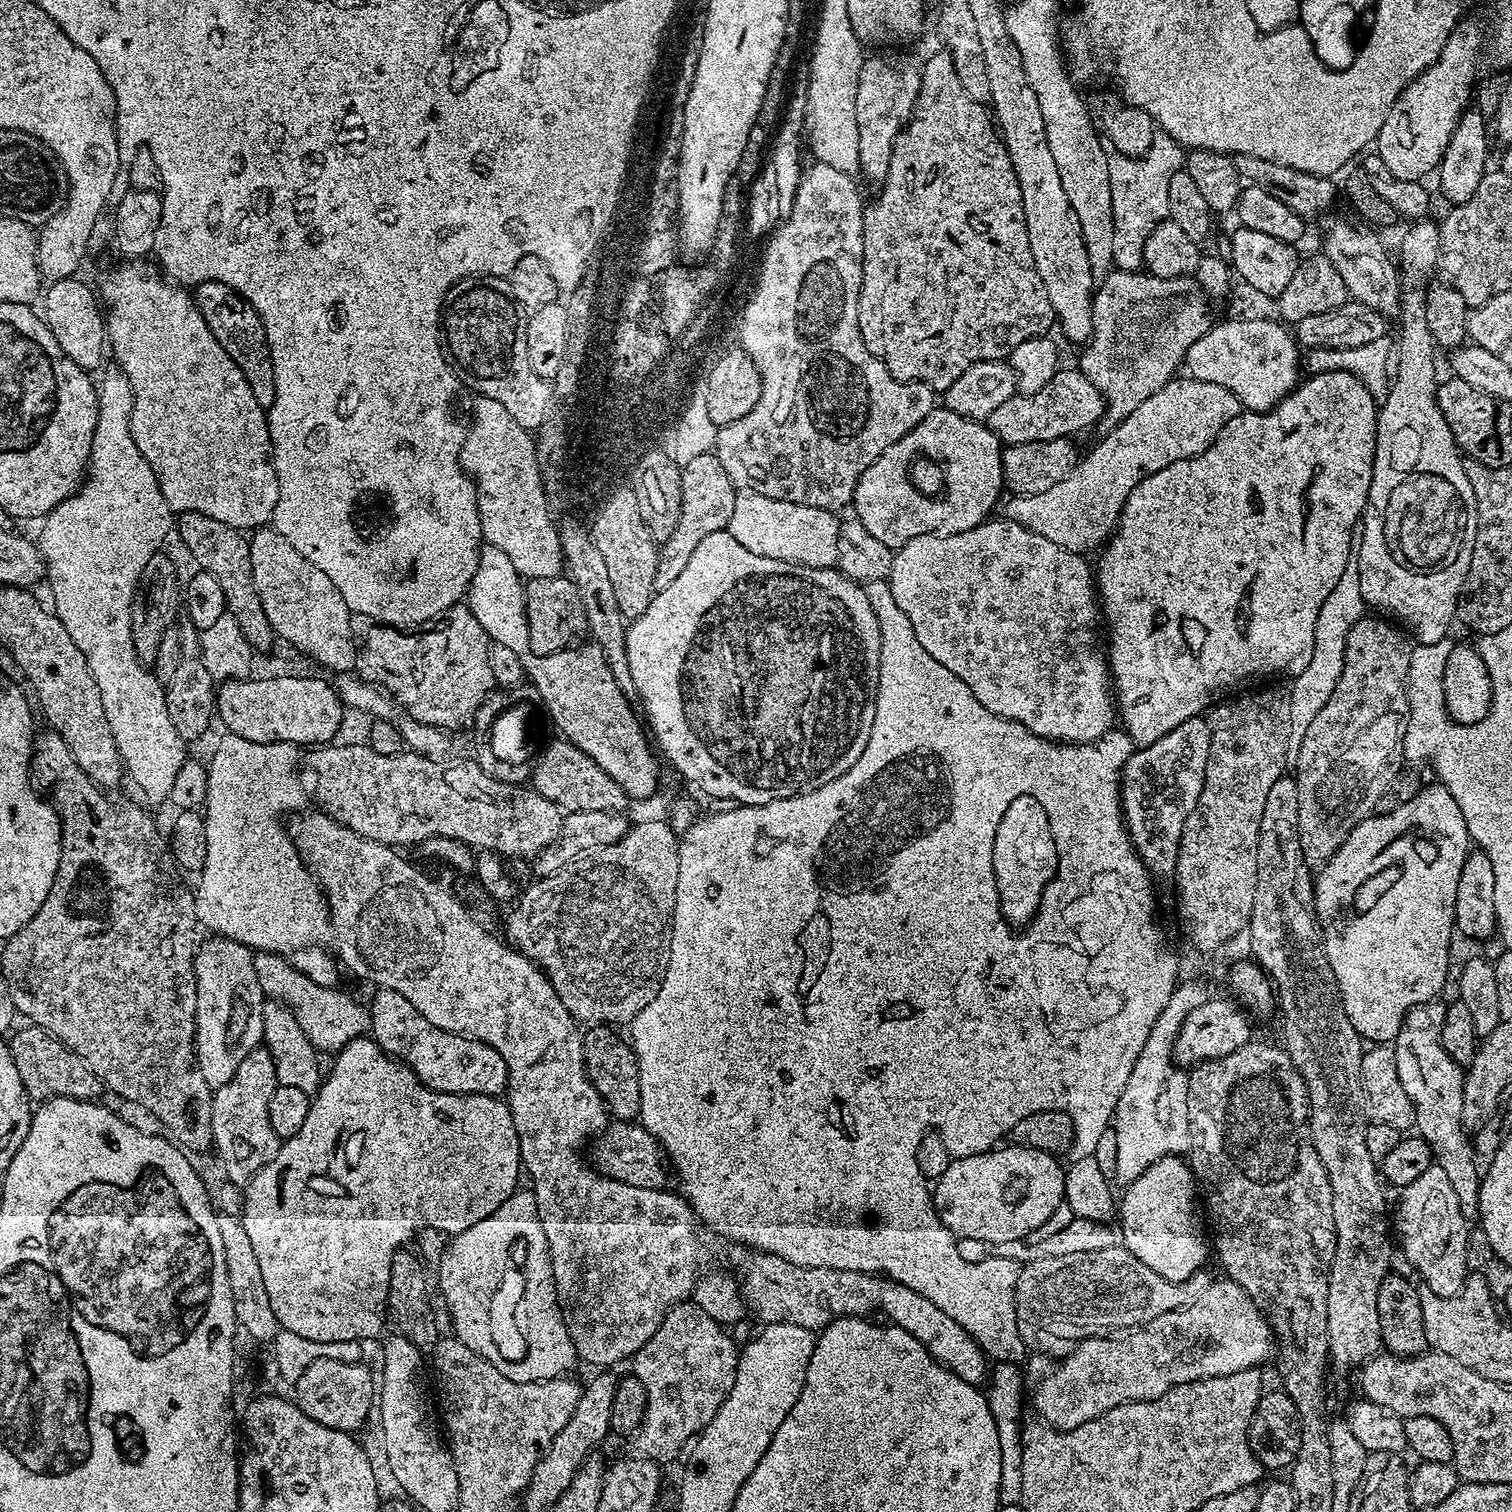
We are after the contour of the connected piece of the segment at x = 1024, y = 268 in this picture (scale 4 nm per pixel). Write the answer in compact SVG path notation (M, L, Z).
M951 51L944 54L929 55L923 61L920 78L920 97L916 100L916 109L912 119L904 125L896 148L892 151L890 170L883 181L884 189L873 204L869 203L864 210L864 270L860 287L858 322L860 333L874 358L883 360L886 370L894 378L905 382L929 384L934 390L943 390L970 366L983 360L1004 360L1011 357L1012 351L1022 342L1035 336L1051 333L1056 320L1056 312L1050 302L1050 294L1046 294L1046 286L1038 272L1034 254L1030 248L1030 234L1026 224L1022 190L1018 186L1018 178L1014 174L1014 166L1010 162L1010 154L990 115L983 103L975 101L962 86L957 61Z

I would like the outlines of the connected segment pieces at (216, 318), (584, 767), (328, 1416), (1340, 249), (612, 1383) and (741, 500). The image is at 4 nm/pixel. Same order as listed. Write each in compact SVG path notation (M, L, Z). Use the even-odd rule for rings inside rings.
M207 280L195 285L194 299L196 308L206 318L206 326L210 326L210 334L218 338L222 350L246 374L246 382L250 382L250 390L254 390L254 398L265 410L274 402L276 387L274 386L274 362L270 354L270 346L266 338L266 330L262 326L262 318L250 306L239 292L217 280Z
M565 738L557 739L553 744L545 743L544 753L542 748L535 757L536 769L533 770L530 781L534 791L542 798L557 804L565 813L596 810L623 813L626 809L624 807L630 804L630 799L622 786L578 746Z
M320 1360L307 1367L294 1384L294 1402L314 1422L330 1426L334 1430L355 1433L364 1424L364 1419L374 1412L374 1397L378 1392L377 1381L372 1381L372 1372L361 1362L348 1367L344 1364Z
M1336 220L1324 232L1323 255L1329 257L1332 264L1342 274L1342 282L1346 282L1346 290L1349 297L1357 304L1365 304L1374 310L1378 310L1386 318L1395 317L1400 310L1400 270L1397 261L1380 245L1379 231L1368 226L1361 226L1359 223L1351 224L1348 220Z
M612 1370L597 1372L600 1373L589 1384L583 1385L581 1400L578 1402L577 1408L569 1415L565 1428L549 1445L537 1464L531 1481L534 1490L526 1490L526 1495L531 1500L540 1502L540 1500L550 1501L550 1498L554 1498L554 1494L558 1494L558 1490L562 1490L562 1486L566 1486L566 1482L572 1482L570 1474L576 1474L576 1471L584 1465L584 1461L597 1451L596 1447L607 1438L608 1432L610 1433L612 1428L610 1410L614 1406L618 1376L615 1376L612 1373L615 1371Z
M740 490L734 498L734 514L730 514L726 531L746 550L754 550L754 554L811 568L836 568L840 525L837 513Z

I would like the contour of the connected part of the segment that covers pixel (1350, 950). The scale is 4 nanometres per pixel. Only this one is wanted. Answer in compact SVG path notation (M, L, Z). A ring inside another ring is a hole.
M1432 782L1429 788L1421 790L1417 796L1409 798L1405 804L1400 804L1393 810L1392 816L1373 814L1366 817L1342 842L1342 846L1315 873L1314 887L1316 889L1316 917L1320 919L1320 929L1324 932L1324 949L1326 958L1330 958L1330 970L1334 970L1334 978L1338 982L1340 997L1346 1010L1346 1018L1354 1026L1361 1038L1368 1042L1395 1041L1398 1030L1402 1026L1404 1016L1419 1004L1437 999L1448 980L1448 951L1452 948L1455 925L1455 898L1457 897L1458 878L1462 866L1470 851L1470 837L1466 830L1466 822L1462 818L1462 810L1458 810L1458 802L1439 782Z

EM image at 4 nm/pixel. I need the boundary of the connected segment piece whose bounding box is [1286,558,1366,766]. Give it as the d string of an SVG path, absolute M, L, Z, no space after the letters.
M1355 558L1346 562L1346 570L1342 570L1342 578L1338 578L1338 586L1330 590L1330 598L1322 602L1322 610L1318 610L1318 626L1314 626L1314 658L1310 658L1310 666L1302 670L1292 681L1290 687L1290 746L1286 746L1286 762L1295 766L1298 762L1298 750L1302 750L1302 738L1306 738L1306 730L1310 722L1314 722L1318 710L1330 702L1330 694L1334 694L1334 686L1342 674L1346 638L1350 630L1365 615L1366 605L1362 598L1362 586L1358 582L1358 562Z

